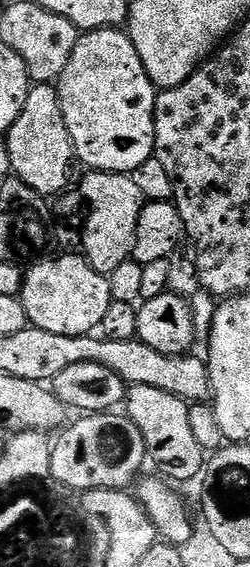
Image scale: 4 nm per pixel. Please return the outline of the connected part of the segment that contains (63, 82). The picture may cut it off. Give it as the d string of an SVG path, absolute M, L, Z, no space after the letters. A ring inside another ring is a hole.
M103 27L100 31L85 31L66 61L60 78L54 84L60 104L62 117L66 117L66 129L70 129L76 158L92 171L131 173L142 165L142 161L153 158L156 149L156 96L158 88L146 73L138 49L134 49L132 39L123 30Z

